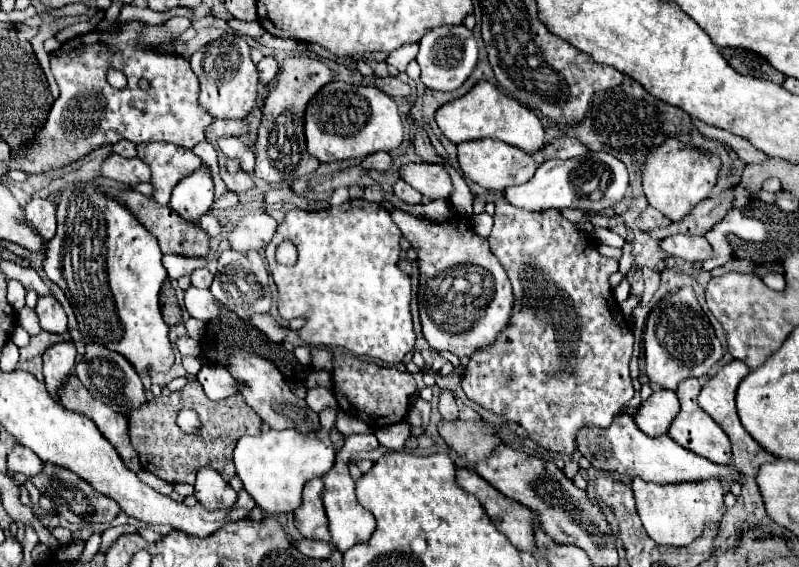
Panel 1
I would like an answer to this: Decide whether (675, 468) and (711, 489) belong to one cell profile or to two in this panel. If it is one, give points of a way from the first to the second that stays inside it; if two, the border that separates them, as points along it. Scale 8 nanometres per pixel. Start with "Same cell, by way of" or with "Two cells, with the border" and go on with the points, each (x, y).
Two cells, with the border (632, 479), (638, 477), (648, 482), (657, 482), (663, 485), (665, 483), (701, 482), (712, 478), (722, 481)

